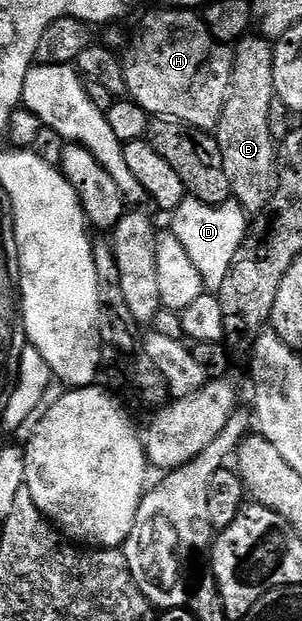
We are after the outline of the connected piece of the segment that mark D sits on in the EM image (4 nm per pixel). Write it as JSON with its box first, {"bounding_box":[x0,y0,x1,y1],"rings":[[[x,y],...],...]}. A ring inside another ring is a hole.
{"bounding_box":[170,196,249,293],"rings":[[[186,196],[178,207],[172,210],[170,232],[180,240],[182,247],[189,254],[189,259],[197,267],[203,279],[203,286],[208,292],[217,293],[228,275],[233,258],[247,237],[249,215],[234,199],[221,205],[201,203],[193,196]]]}

